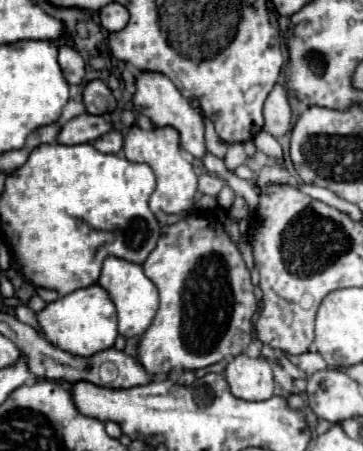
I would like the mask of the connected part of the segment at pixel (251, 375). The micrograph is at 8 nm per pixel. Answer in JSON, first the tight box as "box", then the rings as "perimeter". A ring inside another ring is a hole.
{"box":[225,354,273,400],"perimeter":[[[239,354],[227,364],[225,378],[233,396],[241,400],[267,400],[273,396],[273,372],[265,358],[249,358],[247,354]]]}

